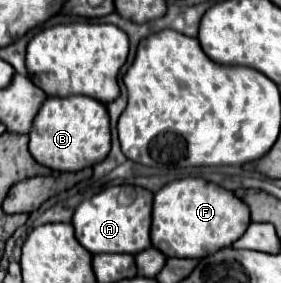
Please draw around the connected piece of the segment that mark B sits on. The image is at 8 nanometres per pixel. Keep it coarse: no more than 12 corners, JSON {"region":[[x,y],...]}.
{"region":[[48,97],[28,137],[32,157],[80,171],[110,151],[106,105]]}

